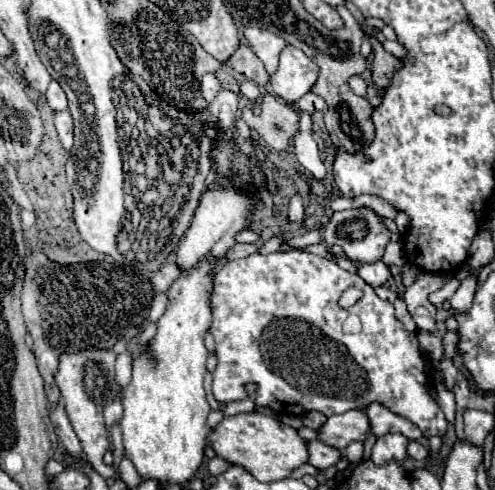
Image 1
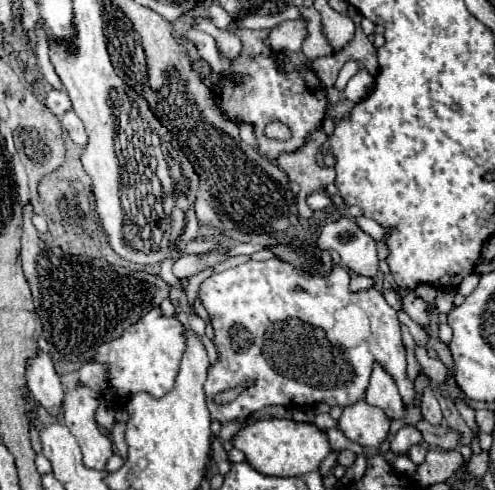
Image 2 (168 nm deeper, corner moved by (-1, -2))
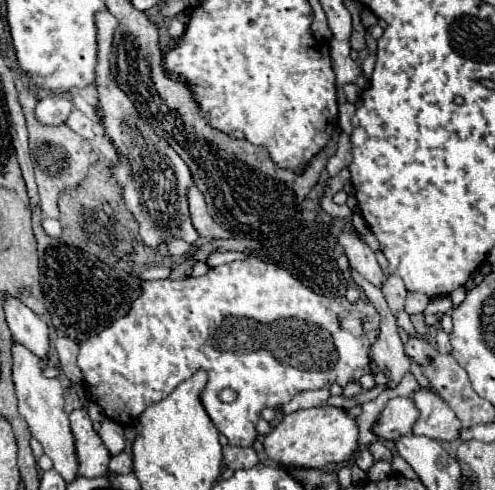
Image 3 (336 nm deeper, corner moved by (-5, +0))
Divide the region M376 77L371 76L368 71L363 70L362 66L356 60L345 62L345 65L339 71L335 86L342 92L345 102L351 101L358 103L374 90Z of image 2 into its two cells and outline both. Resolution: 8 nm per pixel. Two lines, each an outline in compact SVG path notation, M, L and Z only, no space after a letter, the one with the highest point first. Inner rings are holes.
M356 60L345 62L345 65L339 71L337 80L335 80L336 84L334 84L333 86L335 86L337 90L342 92L343 90L345 90L345 87L347 87L347 82L349 82L349 80L351 80L351 78L353 78L353 76L355 76L355 74L361 70L362 66L360 66L360 64L356 62Z
M361 70L347 82L347 87L342 91L342 97L345 102L351 101L358 103L363 100L369 93L374 90L376 77L371 76L368 71Z

